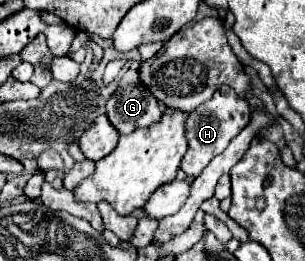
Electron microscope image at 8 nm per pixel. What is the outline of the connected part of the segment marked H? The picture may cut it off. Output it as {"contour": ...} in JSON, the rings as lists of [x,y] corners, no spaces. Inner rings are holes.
{"contour":[[[219,87],[219,91],[215,91],[215,95],[207,103],[201,103],[195,111],[187,113],[187,153],[181,159],[181,171],[191,179],[199,177],[201,171],[209,165],[209,161],[221,151],[225,151],[229,141],[249,123],[249,119],[249,103],[239,97],[231,87]]]}

